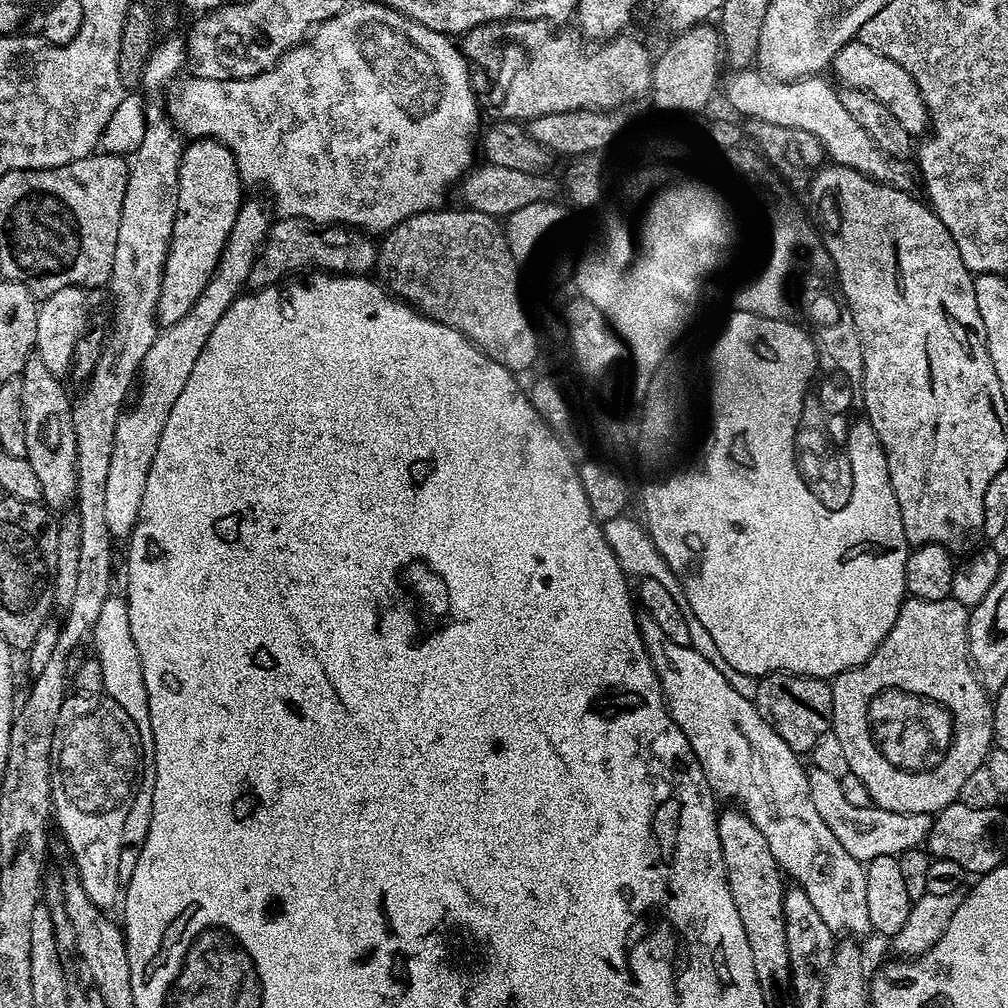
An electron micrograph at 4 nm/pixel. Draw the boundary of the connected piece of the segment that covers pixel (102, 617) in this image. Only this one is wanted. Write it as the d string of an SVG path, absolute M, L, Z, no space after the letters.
M109 594L106 602L102 602L102 611L98 614L98 622L94 622L90 633L91 643L96 643L94 659L102 666L103 695L118 702L130 720L134 722L140 737L140 782L136 786L136 797L130 806L130 814L126 814L126 826L122 826L122 850L118 862L118 874L121 881L127 882L130 874L134 874L134 866L138 866L138 854L146 842L146 834L150 830L152 817L152 799L154 798L154 742L150 730L150 702L146 698L146 682L143 678L142 662L138 656L138 646L134 644L134 634L130 632L130 610L128 601L123 595Z

